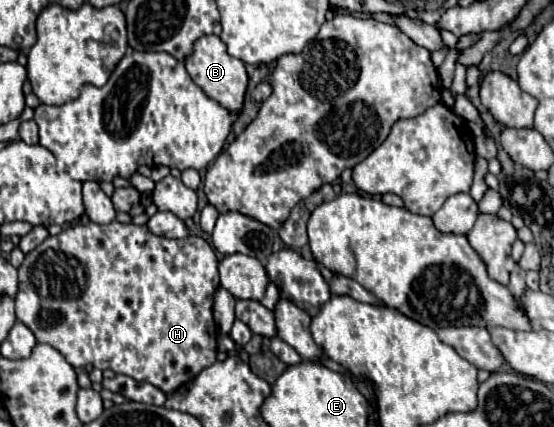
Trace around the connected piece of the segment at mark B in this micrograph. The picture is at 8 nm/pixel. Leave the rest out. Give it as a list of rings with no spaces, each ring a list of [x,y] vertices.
[[[216,35],[202,37],[194,43],[194,53],[186,59],[186,71],[192,81],[214,101],[218,101],[224,109],[238,115],[244,109],[246,89],[248,89],[248,73],[240,59],[234,59],[226,53],[226,45]]]

